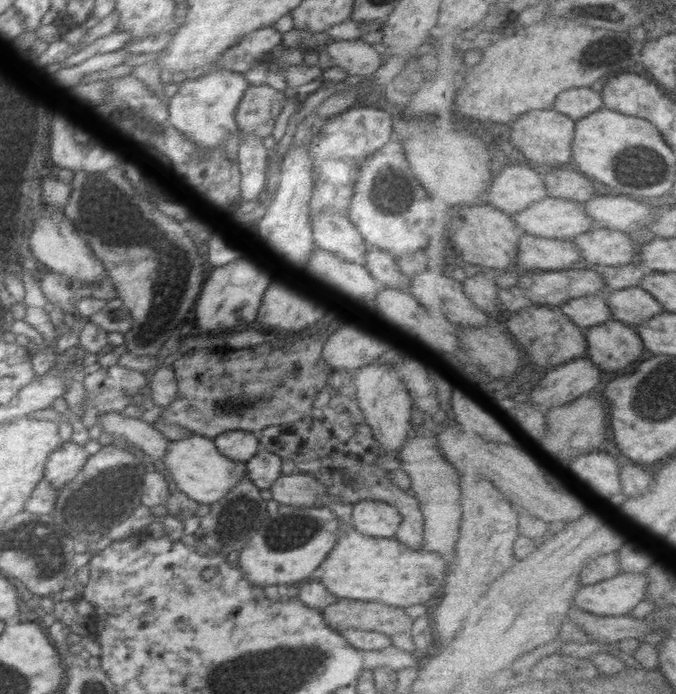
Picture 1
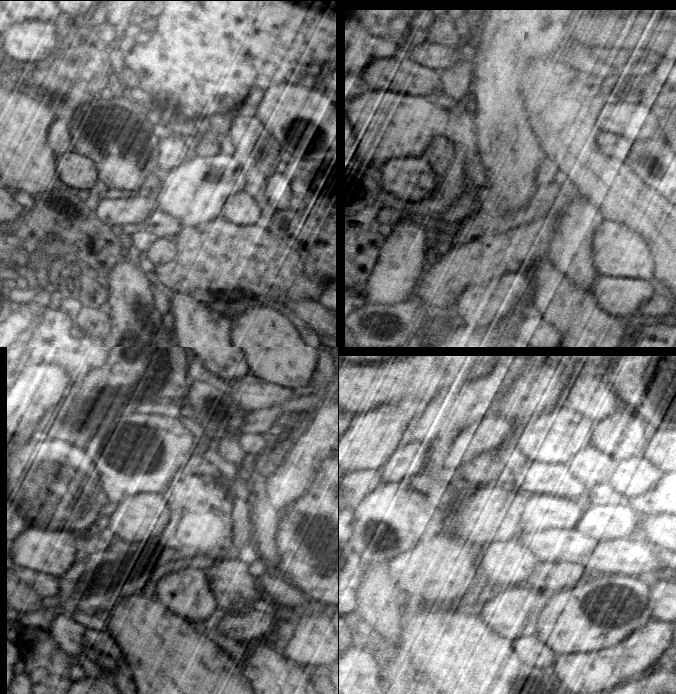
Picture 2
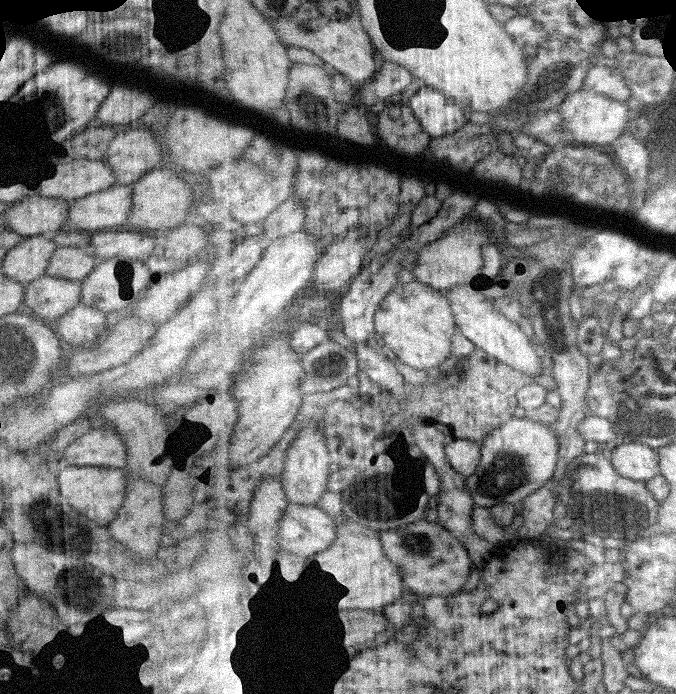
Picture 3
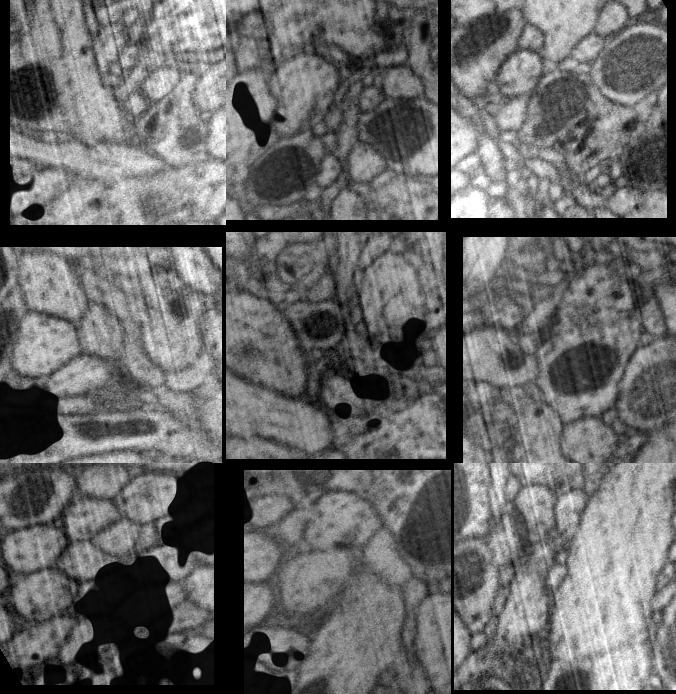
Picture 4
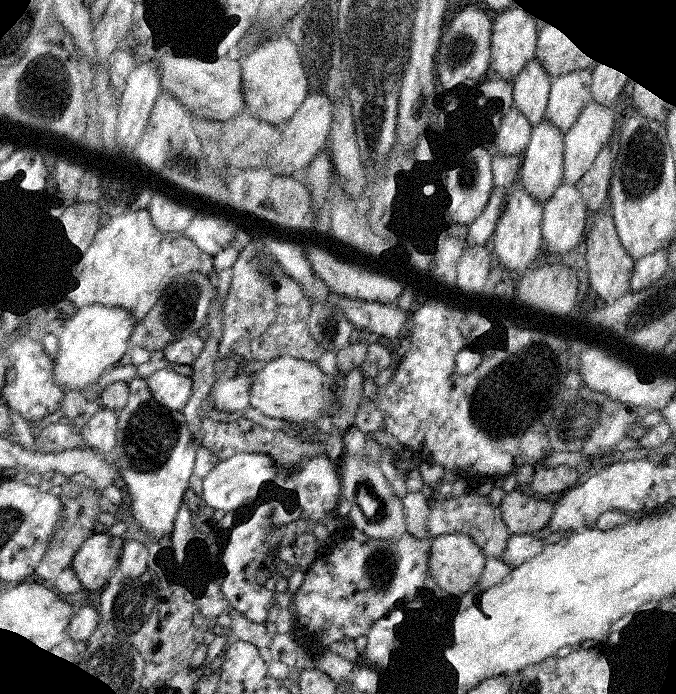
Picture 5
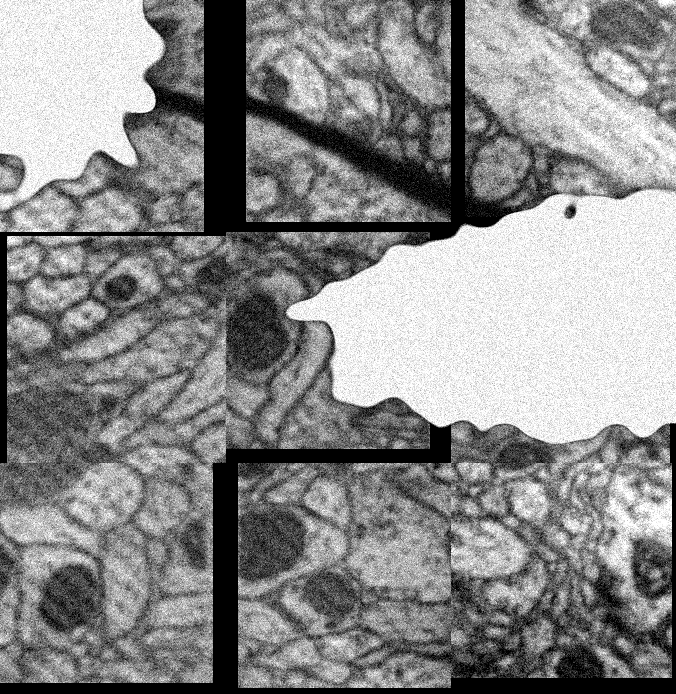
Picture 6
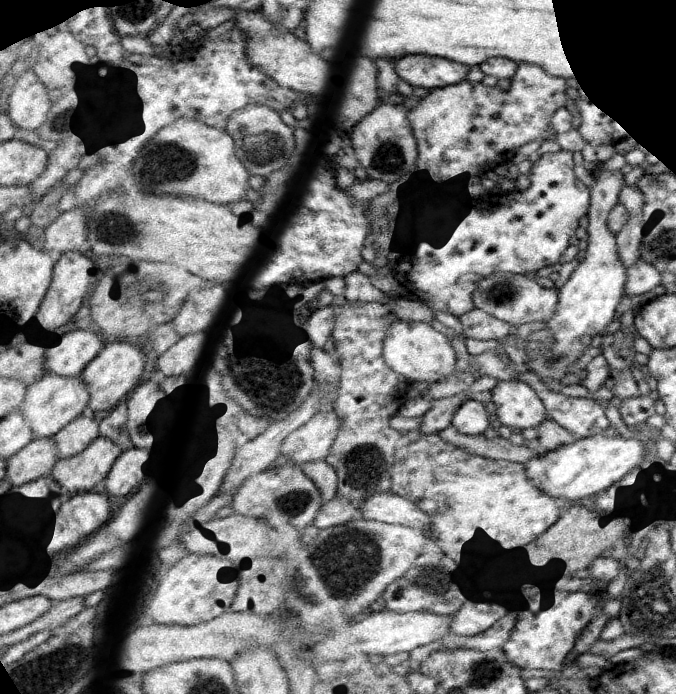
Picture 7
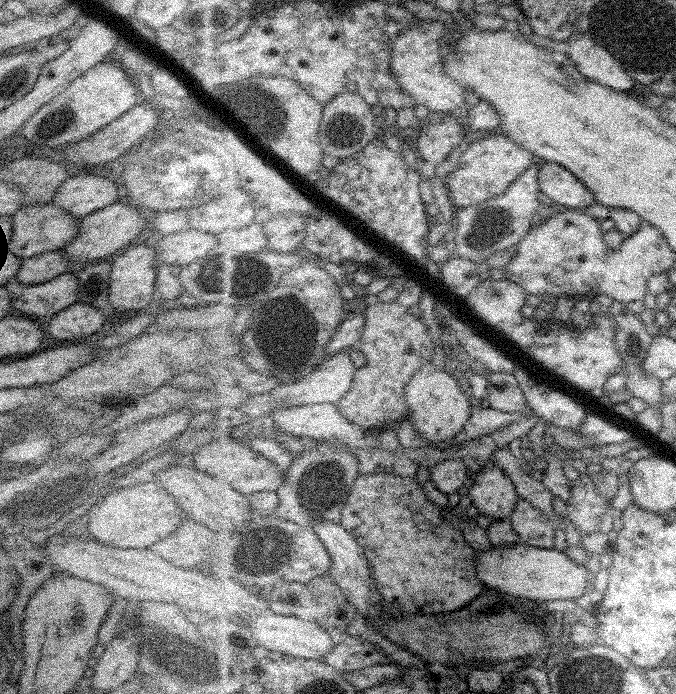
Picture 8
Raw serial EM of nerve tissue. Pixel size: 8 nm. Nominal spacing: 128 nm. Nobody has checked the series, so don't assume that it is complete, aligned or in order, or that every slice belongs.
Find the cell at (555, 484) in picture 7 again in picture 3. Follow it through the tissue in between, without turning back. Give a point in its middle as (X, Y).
(435, 563)

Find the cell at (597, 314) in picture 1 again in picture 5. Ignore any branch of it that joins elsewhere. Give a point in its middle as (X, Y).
(514, 131)

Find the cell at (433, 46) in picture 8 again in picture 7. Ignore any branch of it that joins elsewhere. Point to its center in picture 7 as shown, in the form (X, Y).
(287, 55)

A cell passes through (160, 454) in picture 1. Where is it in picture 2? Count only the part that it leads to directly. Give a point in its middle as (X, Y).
(112, 211)

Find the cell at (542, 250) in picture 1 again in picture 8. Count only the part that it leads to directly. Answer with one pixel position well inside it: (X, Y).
(35, 229)

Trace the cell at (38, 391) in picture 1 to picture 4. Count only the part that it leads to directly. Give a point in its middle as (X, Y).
(636, 63)

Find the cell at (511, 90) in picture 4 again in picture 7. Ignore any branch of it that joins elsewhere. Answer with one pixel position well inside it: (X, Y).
(668, 320)

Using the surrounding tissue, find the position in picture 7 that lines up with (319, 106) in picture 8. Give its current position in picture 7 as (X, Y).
(236, 138)

